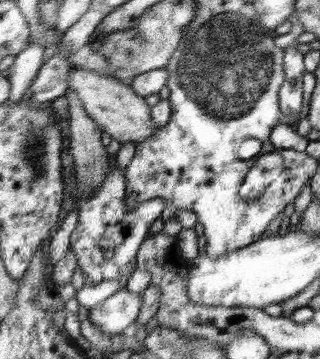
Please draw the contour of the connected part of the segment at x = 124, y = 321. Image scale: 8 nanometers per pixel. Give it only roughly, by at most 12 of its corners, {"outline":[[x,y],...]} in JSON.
{"outline":[[119,289],[89,310],[105,337],[131,331],[142,293]]}

